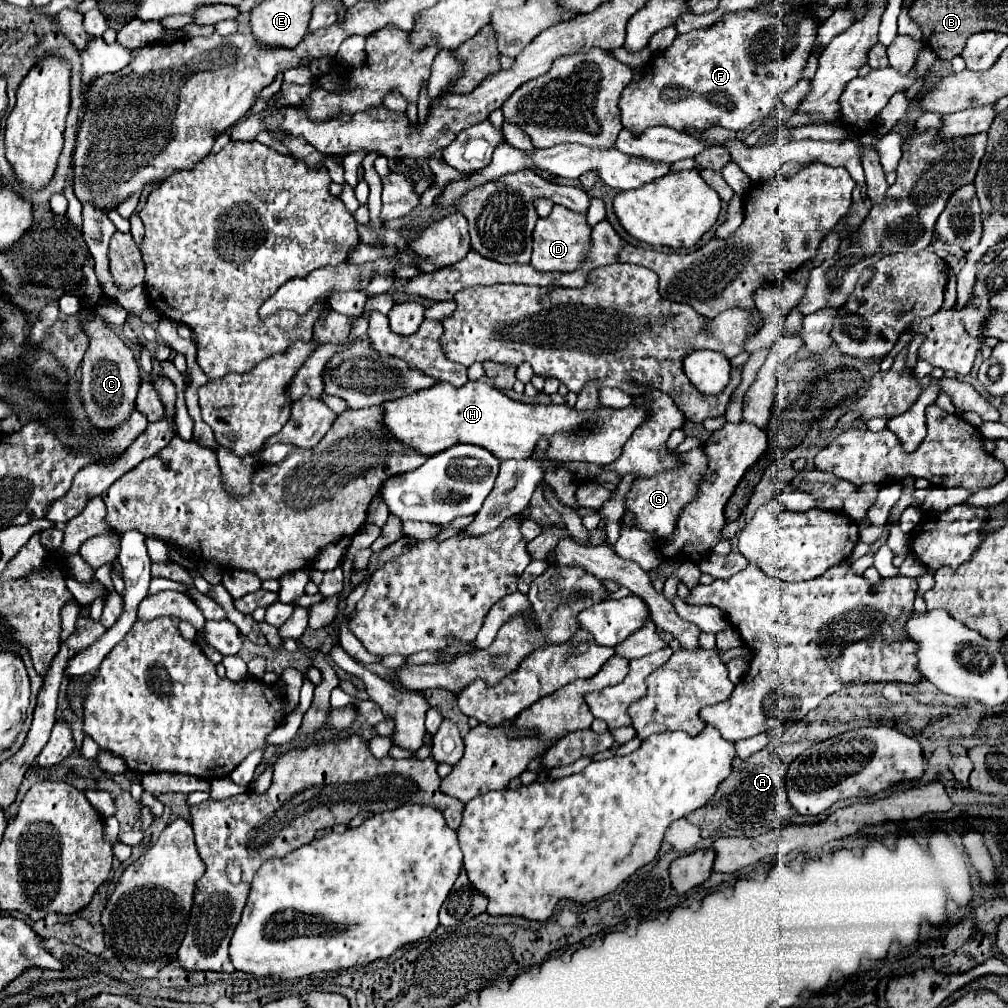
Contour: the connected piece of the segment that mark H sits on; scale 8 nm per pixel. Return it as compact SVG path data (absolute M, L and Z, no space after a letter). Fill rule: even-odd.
M474 380L474 382L466 382L460 388L454 388L448 382L438 382L432 388L408 394L404 398L396 398L396 400L386 400L382 404L382 414L384 414L384 428L388 428L388 432L400 440L400 444L404 444L404 448L416 450L418 454L422 454L424 458L438 454L454 444L476 444L486 448L488 452L492 452L498 460L510 460L510 458L530 458L532 448L536 444L536 440L540 436L548 436L550 438L550 448L548 448L548 458L552 460L584 460L584 462L596 462L596 464L608 464L612 460L616 460L622 452L624 442L630 438L630 434L634 432L634 428L638 428L644 420L646 420L646 410L644 408L604 408L604 412L576 412L570 410L566 406L530 406L530 404L522 404L516 402L512 398L508 398L504 392L496 390L492 384L484 382L484 380ZM584 420L594 420L594 432L588 438L570 438L570 432L576 430L578 424L582 424Z

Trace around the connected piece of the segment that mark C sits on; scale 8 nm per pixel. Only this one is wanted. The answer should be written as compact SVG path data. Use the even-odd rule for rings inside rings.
M94 318L86 324L86 334L90 338L90 346L82 360L80 400L90 424L96 430L114 430L122 426L136 410L136 396L142 384L142 374L134 362L132 350L118 334L112 334L112 330L100 318Z

